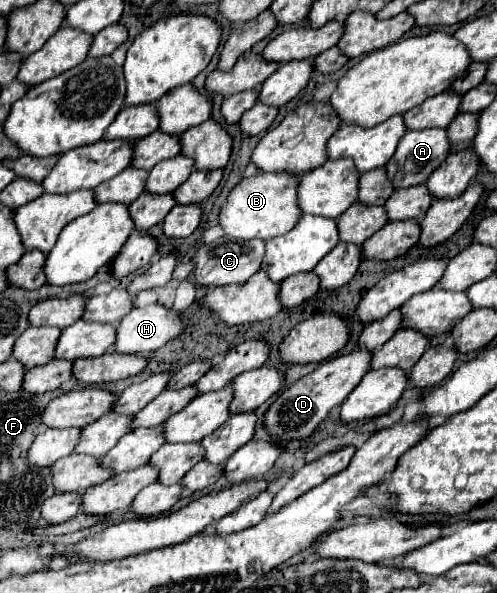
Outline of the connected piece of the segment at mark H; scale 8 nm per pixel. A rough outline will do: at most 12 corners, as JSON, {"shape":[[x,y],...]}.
{"shape":[[163,305],[131,309],[115,353],[147,355],[185,325]]}

